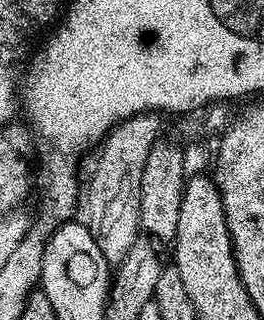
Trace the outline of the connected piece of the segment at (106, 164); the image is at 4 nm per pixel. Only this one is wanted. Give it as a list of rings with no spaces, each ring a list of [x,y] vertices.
[[[148,112],[146,114],[135,114],[129,120],[119,122],[118,125],[111,129],[111,133],[103,139],[99,154],[99,159],[95,162],[95,167],[91,170],[91,179],[86,179],[85,193],[81,198],[81,214],[85,219],[85,224],[97,240],[97,248],[105,256],[109,264],[118,264],[125,260],[129,248],[141,236],[141,227],[139,225],[139,213],[141,212],[141,172],[145,172],[145,160],[149,152],[154,148],[155,143],[160,141],[163,130],[163,122],[158,113]]]

